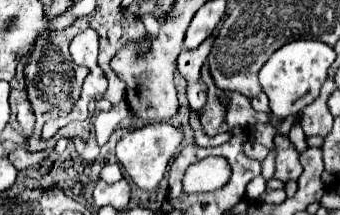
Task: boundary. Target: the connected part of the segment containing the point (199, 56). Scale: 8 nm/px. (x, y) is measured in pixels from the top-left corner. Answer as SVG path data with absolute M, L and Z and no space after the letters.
M207 39L199 49L195 51L181 51L181 55L177 57L177 71L179 75L185 77L185 81L199 81L201 77L201 65L203 61L207 59L209 55L209 49L211 49L211 41L213 39Z

